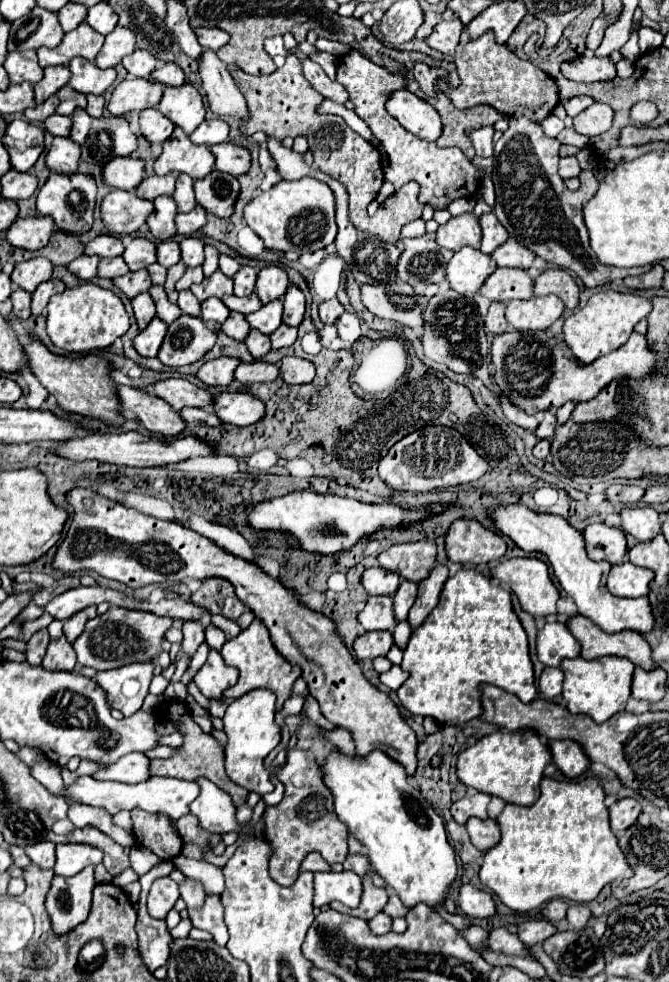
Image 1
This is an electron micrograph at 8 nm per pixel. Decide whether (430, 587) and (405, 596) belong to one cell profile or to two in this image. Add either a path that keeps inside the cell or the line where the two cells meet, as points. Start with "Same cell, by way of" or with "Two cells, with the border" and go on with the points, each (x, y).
Two cells, with the border (406, 621), (409, 612), (413, 607), (413, 604), (416, 602), (419, 591), (419, 583)

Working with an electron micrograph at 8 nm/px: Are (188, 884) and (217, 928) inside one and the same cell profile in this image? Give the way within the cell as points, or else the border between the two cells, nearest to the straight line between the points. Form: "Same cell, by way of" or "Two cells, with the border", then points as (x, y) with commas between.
Two cells, with the border (188, 907), (201, 908), (201, 906), (205, 904), (206, 893)

